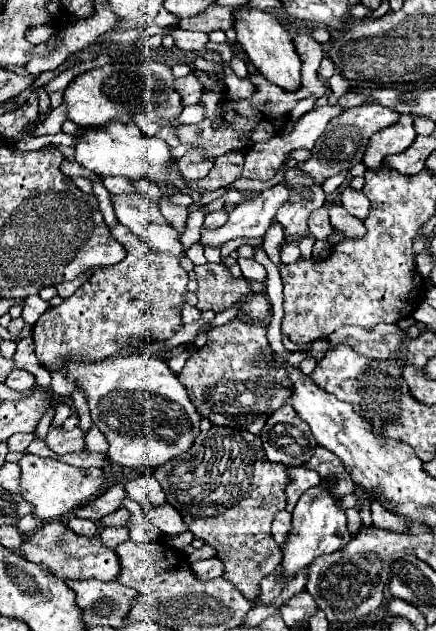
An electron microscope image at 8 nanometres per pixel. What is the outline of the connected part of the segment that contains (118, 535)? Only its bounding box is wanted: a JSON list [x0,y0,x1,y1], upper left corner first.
[100,526,128,548]

